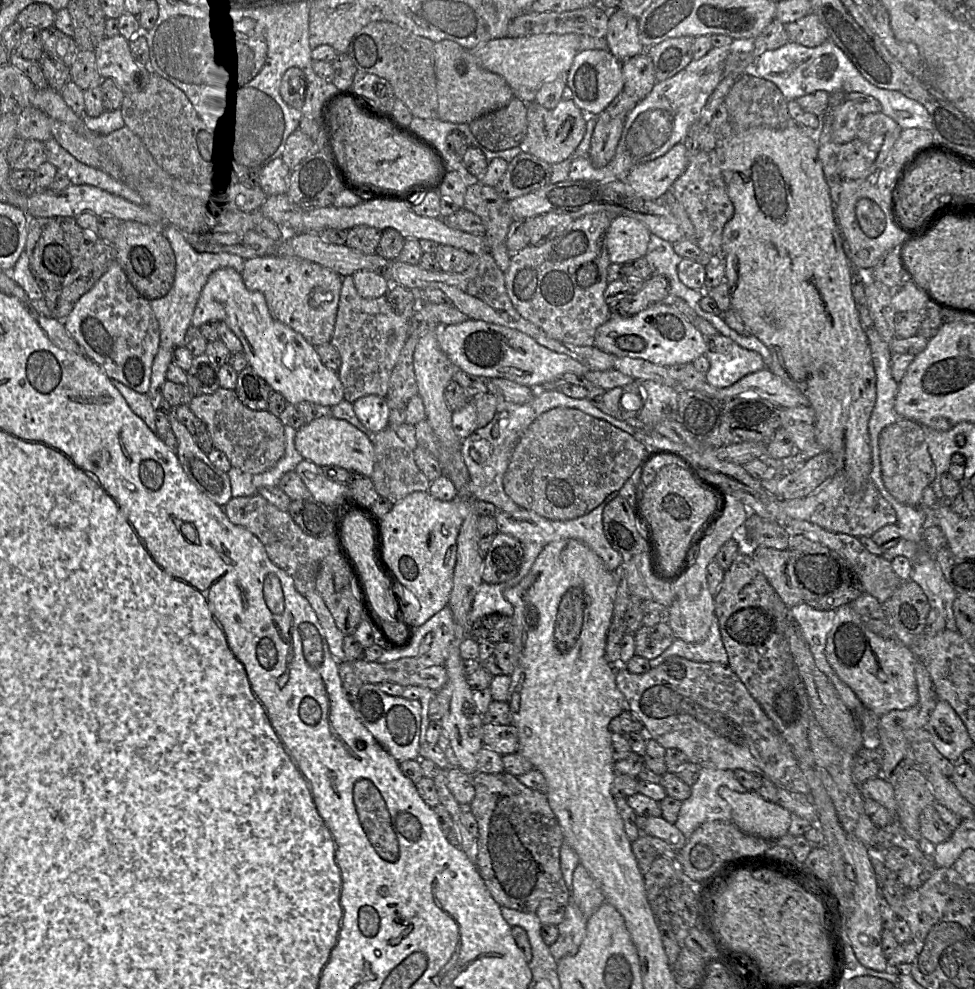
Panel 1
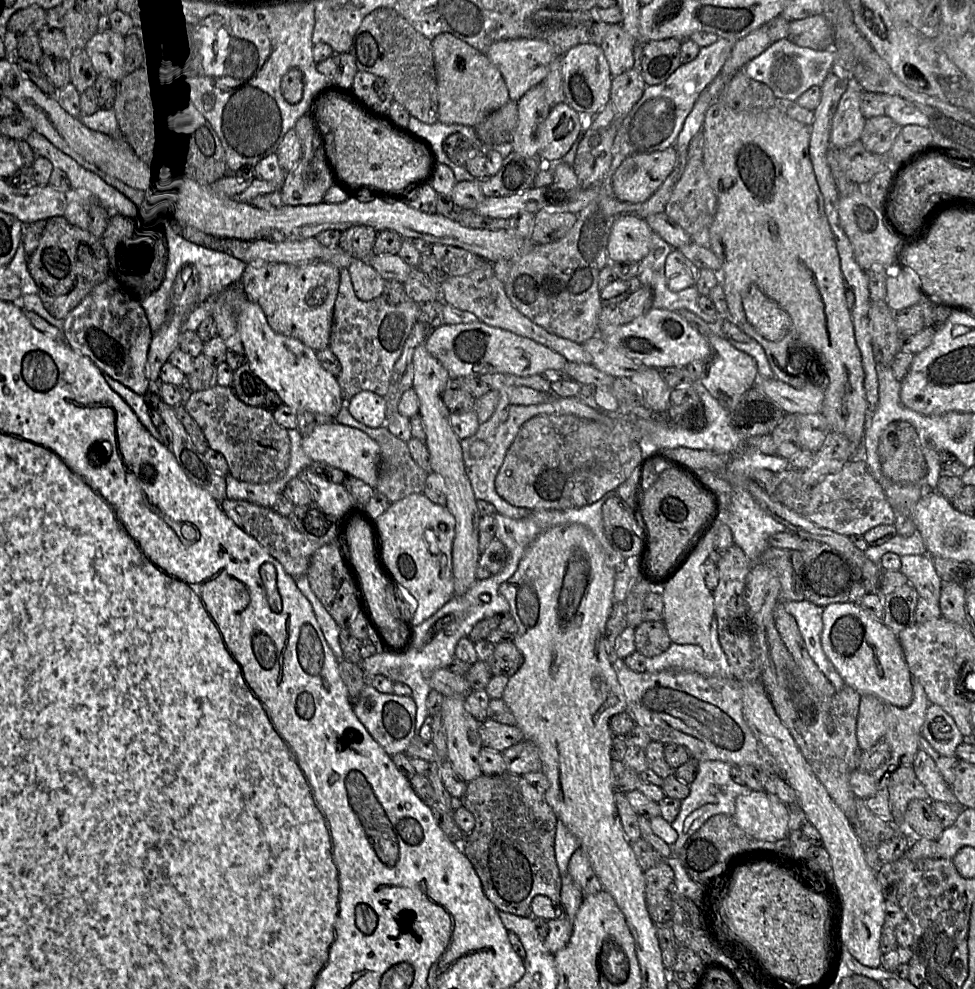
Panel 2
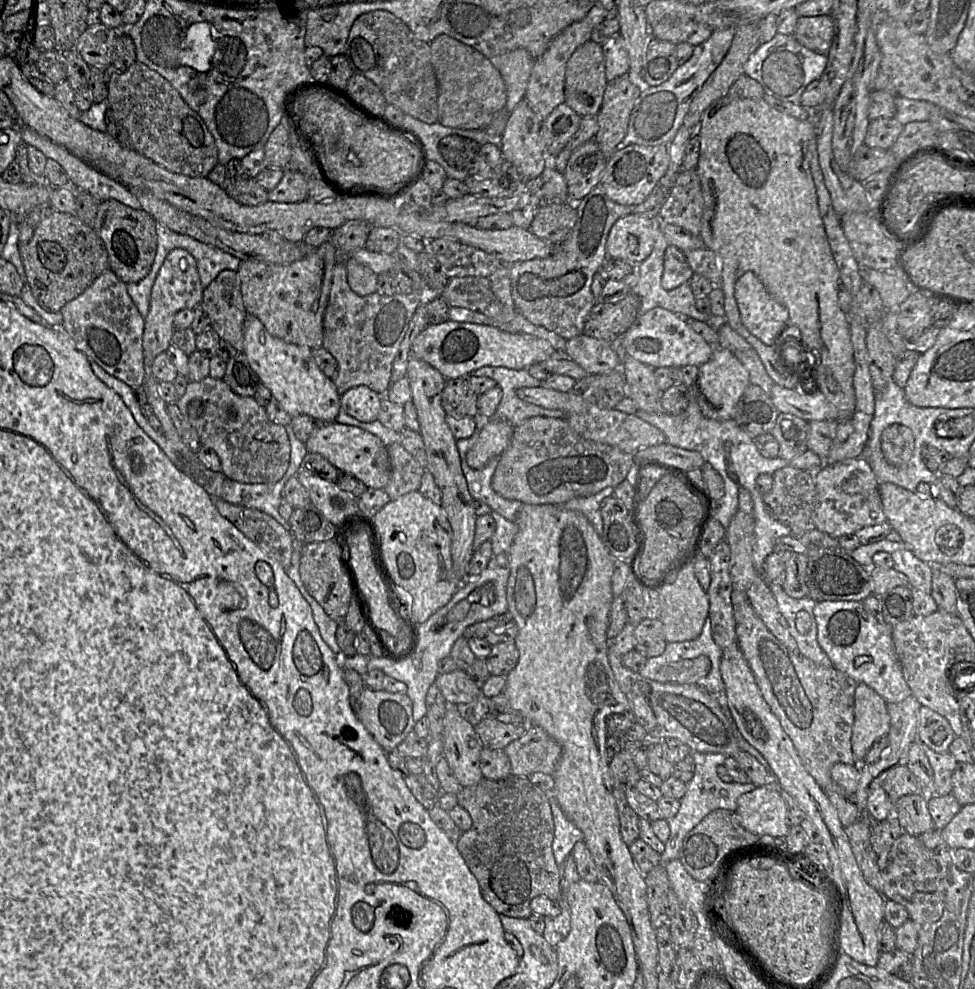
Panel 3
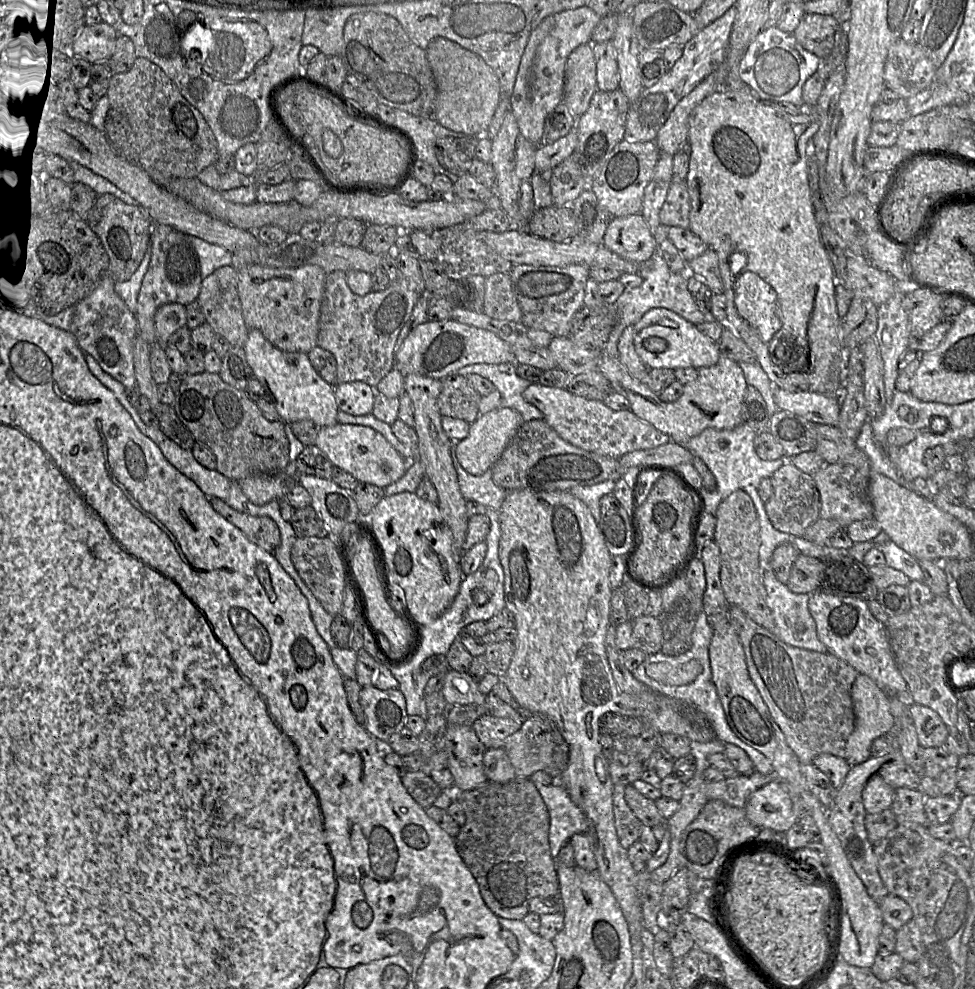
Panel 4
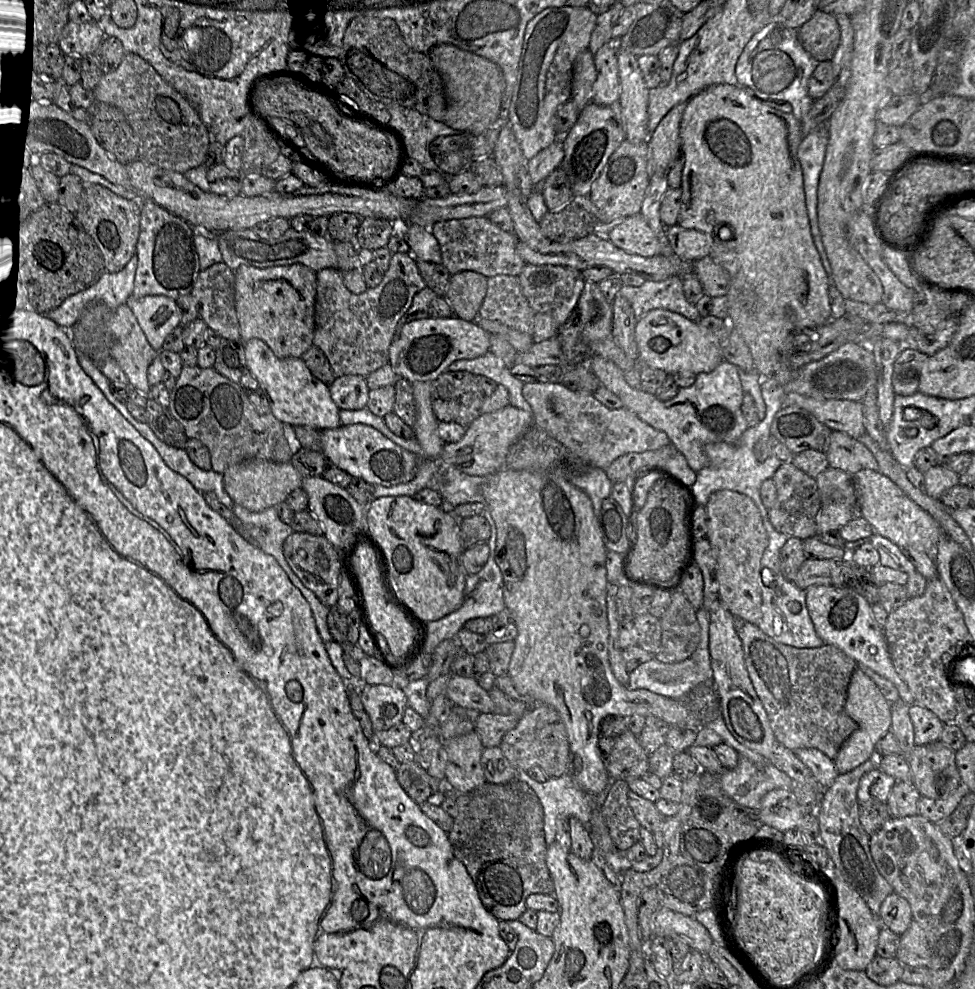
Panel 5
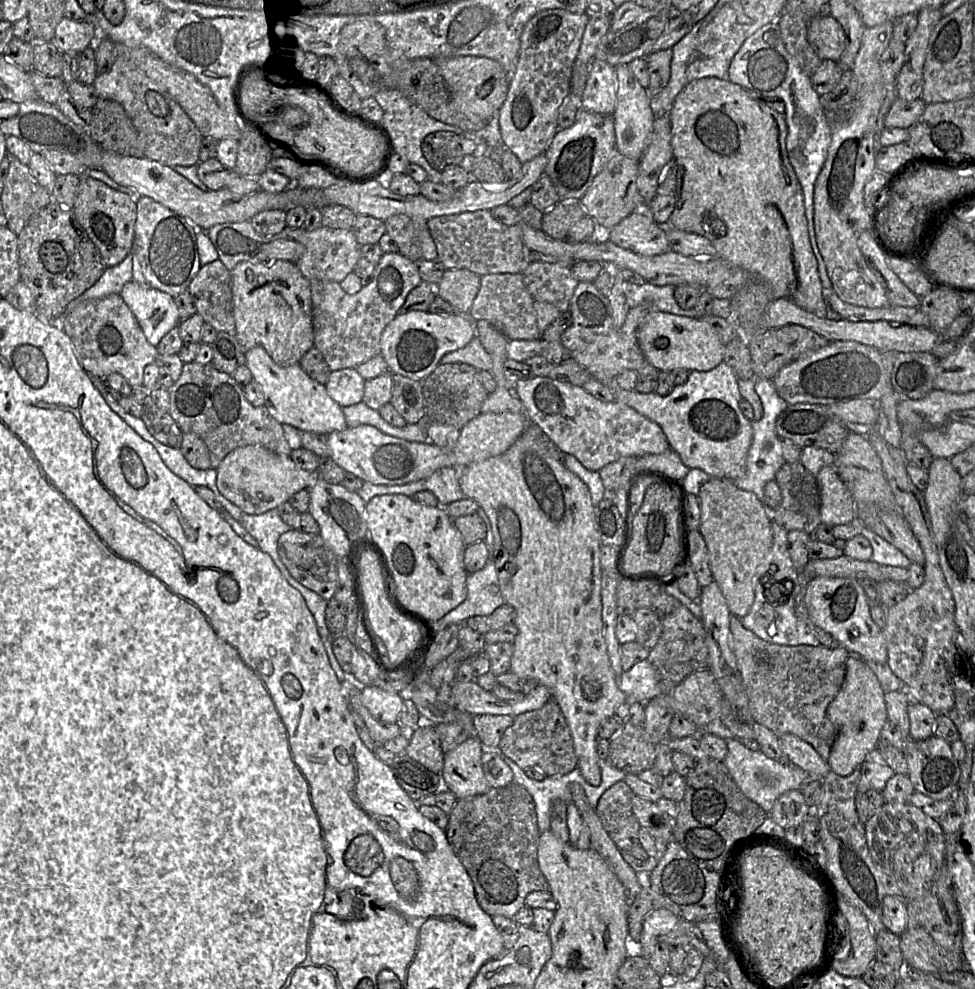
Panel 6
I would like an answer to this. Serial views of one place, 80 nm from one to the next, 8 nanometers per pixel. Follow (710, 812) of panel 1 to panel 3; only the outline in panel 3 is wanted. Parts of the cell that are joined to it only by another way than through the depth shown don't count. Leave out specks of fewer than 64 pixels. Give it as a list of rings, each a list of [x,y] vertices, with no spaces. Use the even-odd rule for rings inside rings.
[[[692,752],[692,757],[695,762],[695,772],[693,778],[686,784],[687,790],[685,795],[680,799],[680,808],[674,817],[665,819],[670,828],[670,835],[669,839],[664,843],[665,849],[660,855],[660,865],[663,866],[671,860],[678,858],[678,853],[685,836],[699,824],[705,816],[719,808],[735,812],[738,808],[738,798],[756,788],[752,782],[726,783],[718,777],[717,767],[722,765],[728,757],[724,754]]]

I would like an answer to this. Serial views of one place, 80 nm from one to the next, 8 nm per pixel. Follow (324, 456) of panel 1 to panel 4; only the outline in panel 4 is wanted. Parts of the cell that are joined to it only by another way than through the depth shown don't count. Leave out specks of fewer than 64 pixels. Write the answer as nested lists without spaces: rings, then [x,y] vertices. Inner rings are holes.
[[[340,424],[321,427],[315,445],[320,448],[332,462],[332,464],[353,475],[359,482],[374,484],[385,488],[401,479],[409,468],[406,460],[391,443],[378,431],[363,425]]]

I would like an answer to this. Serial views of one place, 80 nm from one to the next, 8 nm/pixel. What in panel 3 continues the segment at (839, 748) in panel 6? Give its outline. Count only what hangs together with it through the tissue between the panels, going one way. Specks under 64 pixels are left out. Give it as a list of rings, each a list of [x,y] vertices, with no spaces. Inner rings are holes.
[[[858,683],[855,690],[855,720],[851,736],[851,747],[857,764],[863,763],[873,743],[887,736],[890,716],[887,702],[872,688]]]

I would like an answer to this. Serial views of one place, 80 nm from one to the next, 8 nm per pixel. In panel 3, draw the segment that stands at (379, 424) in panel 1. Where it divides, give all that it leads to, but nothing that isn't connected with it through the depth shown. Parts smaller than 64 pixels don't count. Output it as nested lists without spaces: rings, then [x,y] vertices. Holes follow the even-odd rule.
[[[359,385],[341,395],[341,410],[360,422],[374,422],[379,417],[382,397],[368,386]]]

